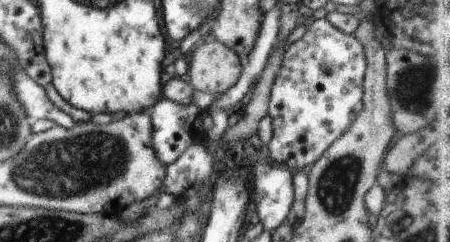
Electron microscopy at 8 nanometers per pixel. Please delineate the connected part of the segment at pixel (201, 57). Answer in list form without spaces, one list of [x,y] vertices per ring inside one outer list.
[[[207,37],[196,44],[190,53],[188,82],[197,91],[223,94],[237,83],[242,62],[233,49]]]

